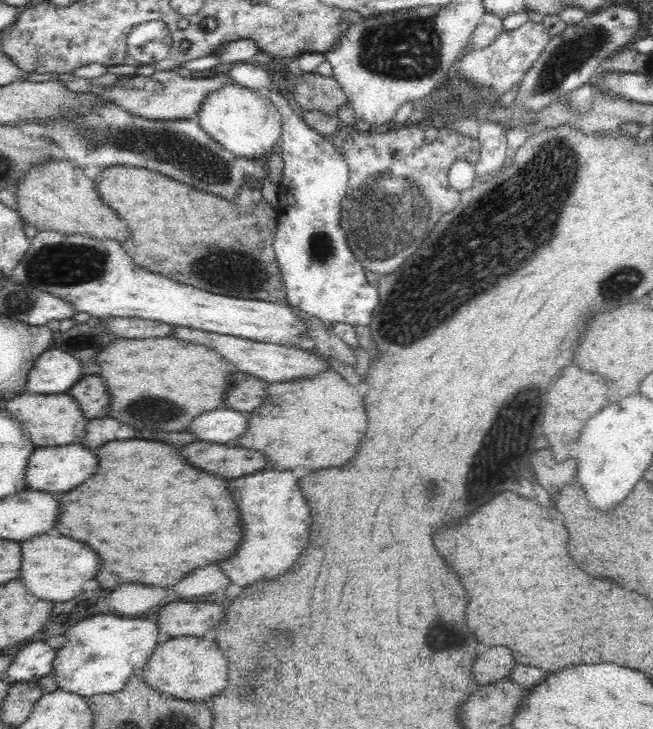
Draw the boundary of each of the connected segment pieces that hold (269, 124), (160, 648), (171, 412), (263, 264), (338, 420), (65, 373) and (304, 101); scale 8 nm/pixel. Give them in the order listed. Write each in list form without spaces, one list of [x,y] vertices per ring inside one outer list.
[[[226,83],[210,93],[202,102],[196,119],[218,145],[237,157],[268,156],[277,149],[283,118],[265,93],[253,91],[238,83]]]
[[[185,636],[167,638],[160,641],[150,655],[150,660],[143,666],[143,676],[149,687],[155,691],[170,695],[183,701],[203,701],[208,703],[218,692],[226,688],[228,662],[218,650],[215,641]]]
[[[146,338],[146,340],[137,340],[137,339],[118,339],[114,340],[108,348],[104,348],[102,352],[98,352],[96,356],[96,362],[100,366],[100,376],[108,388],[108,394],[110,394],[110,416],[136,428],[142,430],[142,428],[148,428],[148,430],[174,430],[174,432],[180,432],[184,430],[192,418],[196,418],[198,414],[206,412],[206,410],[216,410],[222,406],[222,398],[225,397],[225,390],[227,387],[227,378],[231,375],[230,372],[235,372],[236,370],[230,370],[228,362],[224,358],[220,358],[220,354],[214,354],[214,350],[206,348],[206,346],[198,346],[198,344],[190,344],[190,342],[182,342],[182,340],[176,340],[176,338]]]
[[[130,165],[100,168],[94,182],[102,202],[112,208],[128,227],[129,237],[121,245],[138,266],[212,294],[272,302],[281,302],[286,297],[273,249],[278,212],[266,199],[259,199],[254,206],[243,207],[237,201],[170,180],[158,171]]]
[[[324,370],[313,377],[294,379],[293,381],[269,383],[266,386],[266,400],[256,410],[245,413],[247,418],[246,432],[232,442],[248,450],[261,452],[267,458],[268,468],[278,470],[294,470],[298,466],[316,470],[316,468],[330,468],[342,466],[348,462],[360,438],[366,432],[366,410],[362,404],[362,396],[356,394],[356,388],[334,370]]]
[[[50,349],[38,355],[27,374],[26,390],[32,394],[62,394],[82,378],[82,367],[74,355]]]
[[[317,71],[304,73],[294,79],[292,94],[301,110],[320,110],[334,114],[349,105],[346,93],[333,77],[325,77]]]

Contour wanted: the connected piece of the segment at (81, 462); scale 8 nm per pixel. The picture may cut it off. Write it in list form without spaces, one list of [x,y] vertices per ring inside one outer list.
[[[80,444],[74,446],[54,446],[54,448],[38,448],[28,458],[25,474],[25,486],[28,489],[42,492],[68,492],[80,486],[88,476],[98,468],[98,458],[92,450],[86,450]]]

